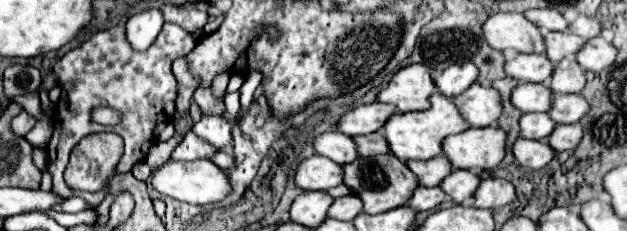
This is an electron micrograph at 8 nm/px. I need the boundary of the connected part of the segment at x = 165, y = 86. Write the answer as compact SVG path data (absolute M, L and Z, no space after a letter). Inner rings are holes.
M164 23L162 33L154 41L154 45L146 53L138 53L130 47L126 41L124 27L112 27L106 31L94 33L86 43L80 47L68 51L62 59L56 61L54 73L58 73L58 85L62 89L60 99L54 107L54 135L46 147L48 153L48 171L52 173L54 187L52 191L62 197L82 197L92 207L98 207L102 199L106 197L107 188L96 193L88 191L76 191L70 189L64 181L64 167L68 165L72 149L78 145L78 141L86 135L98 133L98 131L114 131L124 139L126 151L122 155L116 171L128 173L132 167L140 161L144 161L148 149L154 143L154 127L166 119L170 119L176 111L174 99L178 83L172 75L172 63L174 59L188 55L194 47L194 39L190 33L180 29L178 25ZM96 107L110 107L114 111L120 111L120 123L118 125L98 125L92 121L92 111Z

